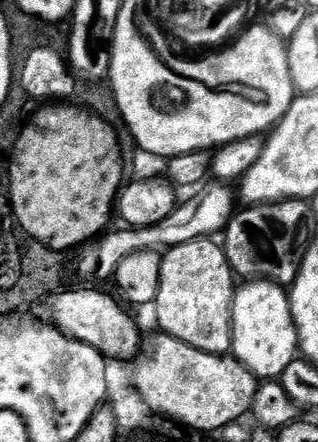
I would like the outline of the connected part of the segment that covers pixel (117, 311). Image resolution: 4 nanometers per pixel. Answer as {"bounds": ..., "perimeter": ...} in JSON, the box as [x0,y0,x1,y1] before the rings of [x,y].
{"bounds":[52,288,139,363],"perimeter":[[[95,288],[85,289],[89,290],[62,291],[54,297],[52,323],[70,338],[95,348],[106,361],[130,363],[139,348],[139,330],[134,320],[117,304],[115,296],[114,299],[99,290],[91,290]]]}

